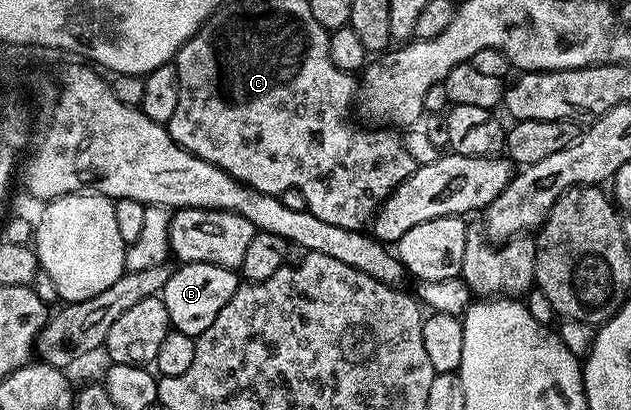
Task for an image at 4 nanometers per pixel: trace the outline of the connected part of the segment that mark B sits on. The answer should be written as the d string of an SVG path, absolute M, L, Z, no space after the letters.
M182 264L171 271L168 282L160 293L168 310L171 329L197 338L216 322L216 314L228 306L228 298L236 294L240 276L235 269L211 264Z

